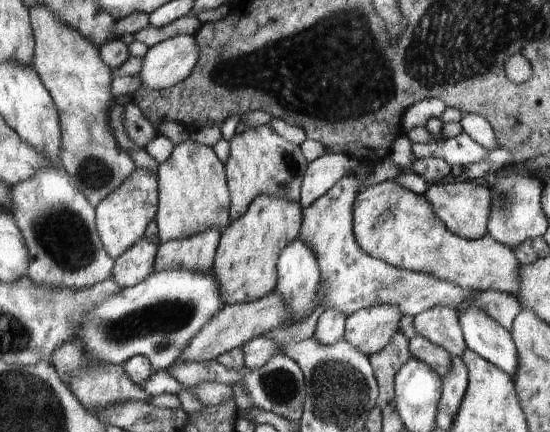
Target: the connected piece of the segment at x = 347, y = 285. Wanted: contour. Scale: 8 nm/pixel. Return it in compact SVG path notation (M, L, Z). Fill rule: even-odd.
M350 173L342 177L322 198L318 198L308 208L301 209L302 228L300 240L310 246L316 256L320 269L322 300L320 305L326 310L342 312L346 318L354 312L370 306L398 306L400 316L416 316L434 306L448 306L462 310L468 306L478 306L490 318L494 318L502 328L511 330L516 316L522 308L516 296L502 291L462 290L452 282L438 280L428 274L418 274L403 268L396 268L391 264L366 254L354 238L352 210L358 190L359 181L356 175Z

